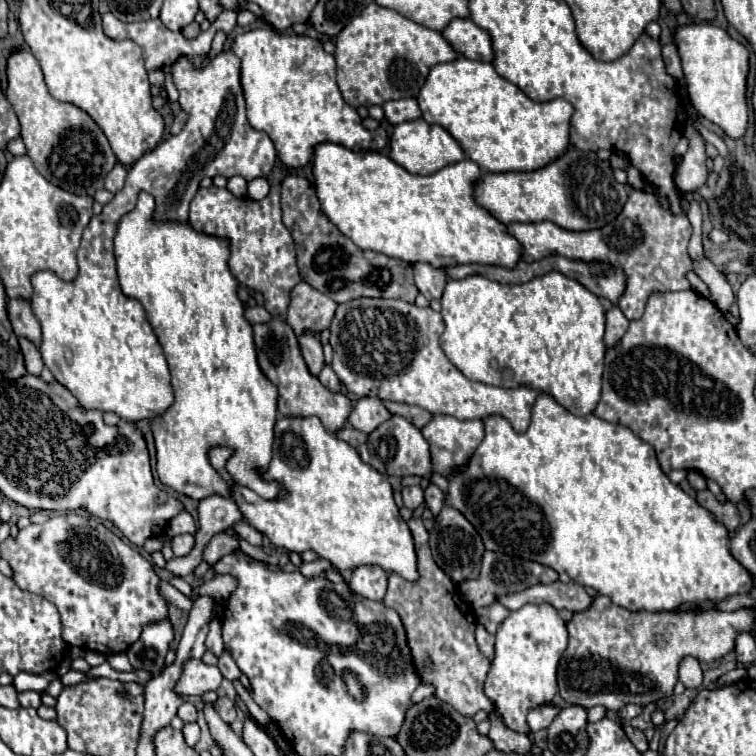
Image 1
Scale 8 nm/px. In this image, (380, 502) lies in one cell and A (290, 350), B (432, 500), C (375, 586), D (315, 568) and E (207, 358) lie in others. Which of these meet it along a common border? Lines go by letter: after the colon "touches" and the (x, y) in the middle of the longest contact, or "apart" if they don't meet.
A: touches (308, 416)
B: apart
C: touches (372, 564)
D: touches (327, 560)
E: touches (231, 475)

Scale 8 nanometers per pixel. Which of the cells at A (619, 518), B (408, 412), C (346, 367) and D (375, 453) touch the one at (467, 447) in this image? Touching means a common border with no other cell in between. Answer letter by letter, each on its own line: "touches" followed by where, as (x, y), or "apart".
A: touches (472, 452)
B: touches (426, 422)
C: touches (457, 418)
D: touches (428, 448)

